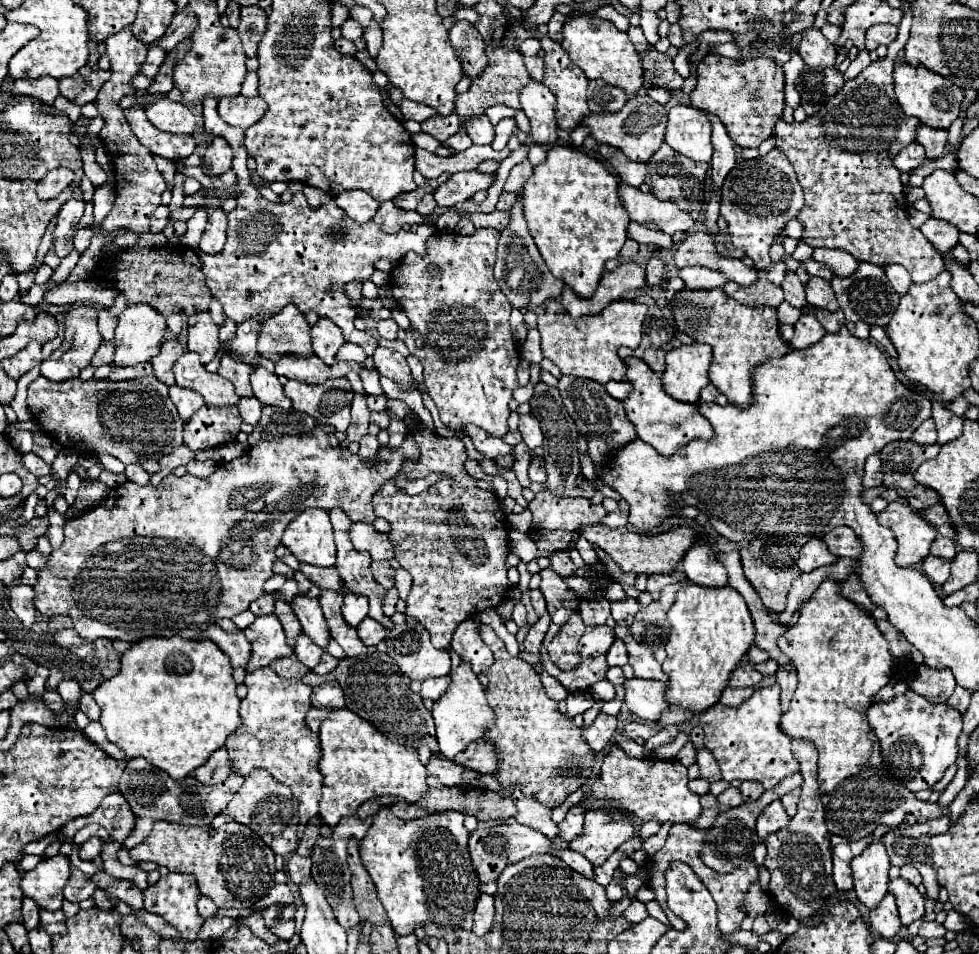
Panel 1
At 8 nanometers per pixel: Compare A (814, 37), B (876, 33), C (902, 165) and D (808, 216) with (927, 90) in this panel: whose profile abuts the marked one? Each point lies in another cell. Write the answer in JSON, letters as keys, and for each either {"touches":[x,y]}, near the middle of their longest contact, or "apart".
{"A":"apart","B":"apart","C":"apart","D":{"touches":[897,99]}}

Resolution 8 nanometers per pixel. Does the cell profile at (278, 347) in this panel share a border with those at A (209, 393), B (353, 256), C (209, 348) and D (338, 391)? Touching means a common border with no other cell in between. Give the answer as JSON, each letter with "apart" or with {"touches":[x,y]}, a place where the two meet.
{"A":"apart","B":{"touches":[284,307]},"C":"apart","D":"apart"}

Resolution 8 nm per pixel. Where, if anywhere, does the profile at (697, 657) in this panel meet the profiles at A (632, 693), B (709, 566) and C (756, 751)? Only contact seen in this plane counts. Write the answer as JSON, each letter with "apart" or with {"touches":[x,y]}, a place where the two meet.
{"A":{"touches":[664,696]},"B":{"touches":[704,586]},"C":{"touches":[710,707]}}

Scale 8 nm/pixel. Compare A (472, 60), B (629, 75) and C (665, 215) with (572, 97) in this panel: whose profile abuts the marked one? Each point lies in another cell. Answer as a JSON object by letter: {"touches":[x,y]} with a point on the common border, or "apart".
{"A":"apart","B":{"touches":[574,62]},"C":"apart"}

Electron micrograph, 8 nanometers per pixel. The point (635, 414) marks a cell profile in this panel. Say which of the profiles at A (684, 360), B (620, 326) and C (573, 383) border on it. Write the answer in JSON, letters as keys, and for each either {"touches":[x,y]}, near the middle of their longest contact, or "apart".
{"A":{"touches":[673,397]},"B":{"touches":[626,369]},"C":{"touches":[628,419]}}

